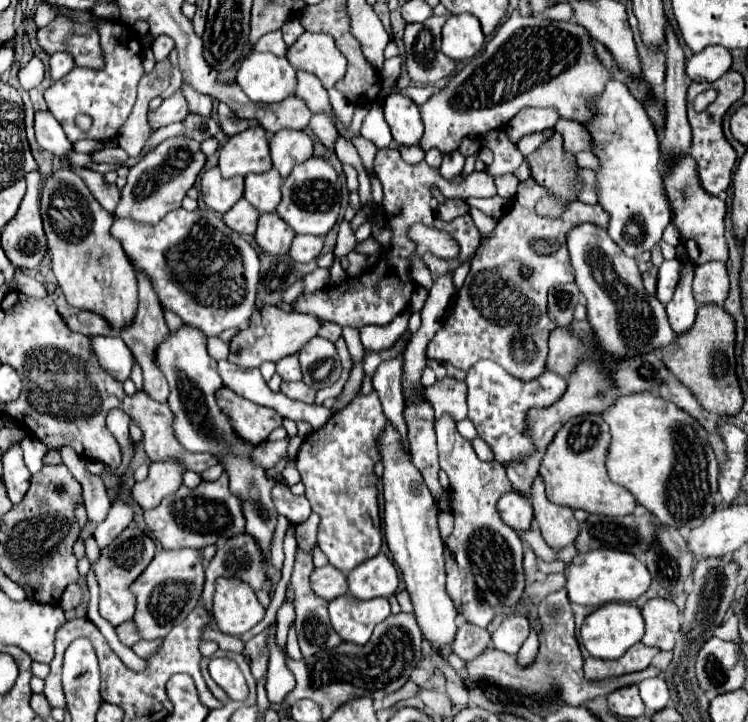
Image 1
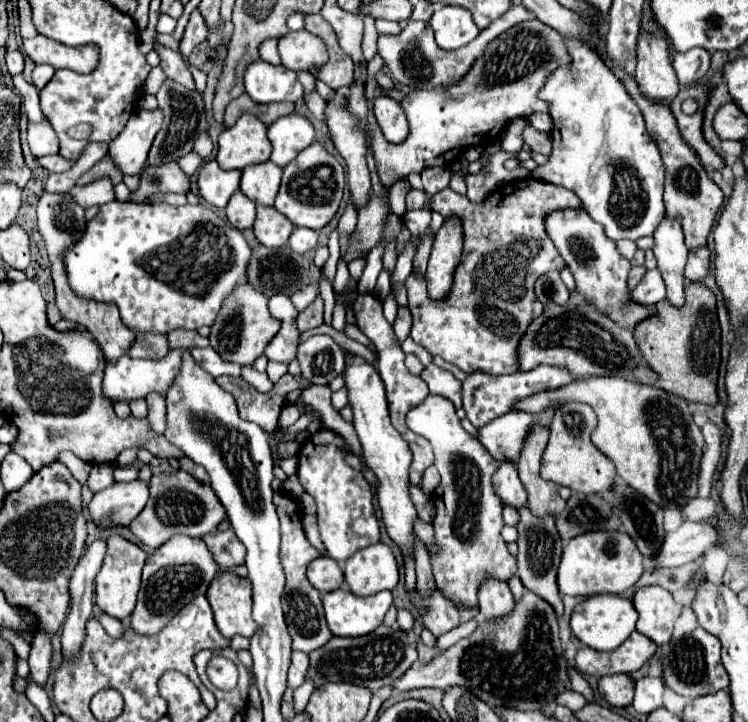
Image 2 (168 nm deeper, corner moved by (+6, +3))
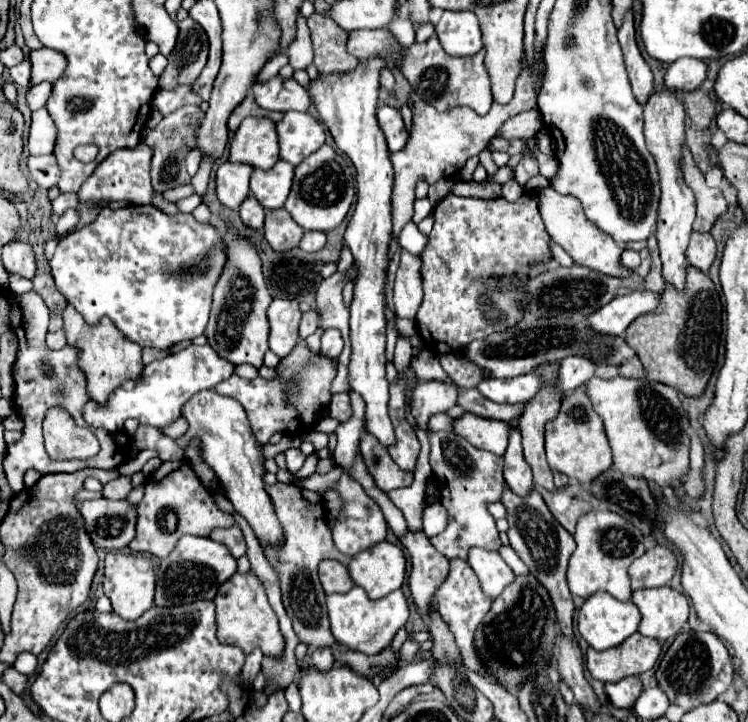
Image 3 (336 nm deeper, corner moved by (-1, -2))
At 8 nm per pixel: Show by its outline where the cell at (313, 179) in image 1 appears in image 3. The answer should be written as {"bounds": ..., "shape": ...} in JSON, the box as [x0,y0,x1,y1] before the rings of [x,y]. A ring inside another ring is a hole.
{"bounds":[285,144,355,232],"shape":[[[323,144],[317,152],[307,156],[295,168],[293,188],[285,202],[285,210],[289,210],[293,220],[299,222],[303,230],[329,232],[343,222],[353,200],[355,200],[355,166],[349,162],[345,154],[333,150],[329,144]]]}

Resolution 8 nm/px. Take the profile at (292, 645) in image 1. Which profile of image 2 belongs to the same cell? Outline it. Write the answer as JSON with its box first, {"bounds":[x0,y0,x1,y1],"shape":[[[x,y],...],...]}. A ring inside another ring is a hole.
{"bounds":[288,651,308,689],"shape":[[[292,651],[292,663],[290,663],[290,671],[288,671],[288,687],[296,689],[304,683],[306,665],[308,665],[308,655],[302,651]]]}

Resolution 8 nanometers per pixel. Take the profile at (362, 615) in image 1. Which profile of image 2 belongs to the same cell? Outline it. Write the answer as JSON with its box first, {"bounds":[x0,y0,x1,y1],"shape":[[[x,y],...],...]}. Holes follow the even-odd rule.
{"bounds":[322,589,392,637],"shape":[[[338,589],[322,595],[328,627],[338,637],[360,637],[372,633],[392,605],[392,593],[380,591],[370,597],[356,597]]]}

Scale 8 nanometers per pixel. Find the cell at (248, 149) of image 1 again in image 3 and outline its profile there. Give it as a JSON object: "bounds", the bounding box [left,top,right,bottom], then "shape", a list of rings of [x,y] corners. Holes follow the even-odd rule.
{"bounds":[229,116,279,168],"shape":[[[255,116],[245,118],[231,140],[229,160],[255,168],[273,168],[279,160],[279,138],[275,122]]]}

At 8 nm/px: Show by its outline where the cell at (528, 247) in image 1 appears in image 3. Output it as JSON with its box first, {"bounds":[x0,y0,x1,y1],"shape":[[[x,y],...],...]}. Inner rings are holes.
{"bounds":[417,192,551,352],"shape":[[[525,192],[517,202],[507,202],[505,198],[483,200],[447,194],[435,206],[435,224],[421,258],[425,296],[417,310],[417,328],[425,346],[437,348],[437,342],[443,342],[449,350],[461,352],[471,340],[513,326],[523,316],[517,292],[493,294],[487,290],[485,278],[525,278],[533,262],[551,258],[549,234],[537,208],[535,192]]]}

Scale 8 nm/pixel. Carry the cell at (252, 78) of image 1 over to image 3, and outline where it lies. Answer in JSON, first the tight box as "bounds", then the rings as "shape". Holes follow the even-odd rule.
{"bounds":[253,76,311,112],"shape":[[[275,76],[265,84],[255,82],[253,96],[255,96],[257,104],[265,110],[307,112],[307,108],[311,106],[311,98],[309,98],[307,90],[293,78],[285,80],[281,76]]]}

